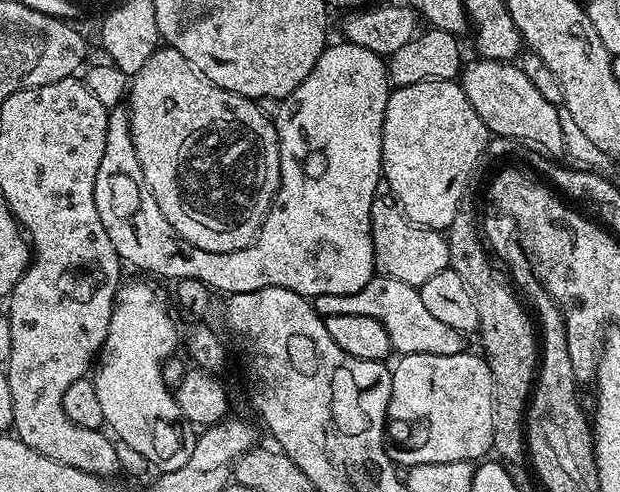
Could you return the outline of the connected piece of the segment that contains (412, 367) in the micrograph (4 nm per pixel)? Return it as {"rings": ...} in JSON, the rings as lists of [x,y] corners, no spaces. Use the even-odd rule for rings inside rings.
{"rings":[[[466,349],[455,353],[451,357],[439,357],[438,355],[432,355],[431,353],[419,353],[418,355],[403,355],[396,361],[397,364],[392,364],[391,370],[393,373],[393,384],[391,385],[391,401],[389,402],[389,408],[387,409],[387,422],[385,425],[385,451],[393,460],[394,464],[400,465],[405,468],[411,468],[415,465],[423,465],[424,463],[446,463],[447,461],[481,461],[486,458],[485,454],[490,454],[493,445],[493,378],[491,377],[491,369],[487,365],[484,354],[476,353],[472,355],[472,350]]]}

